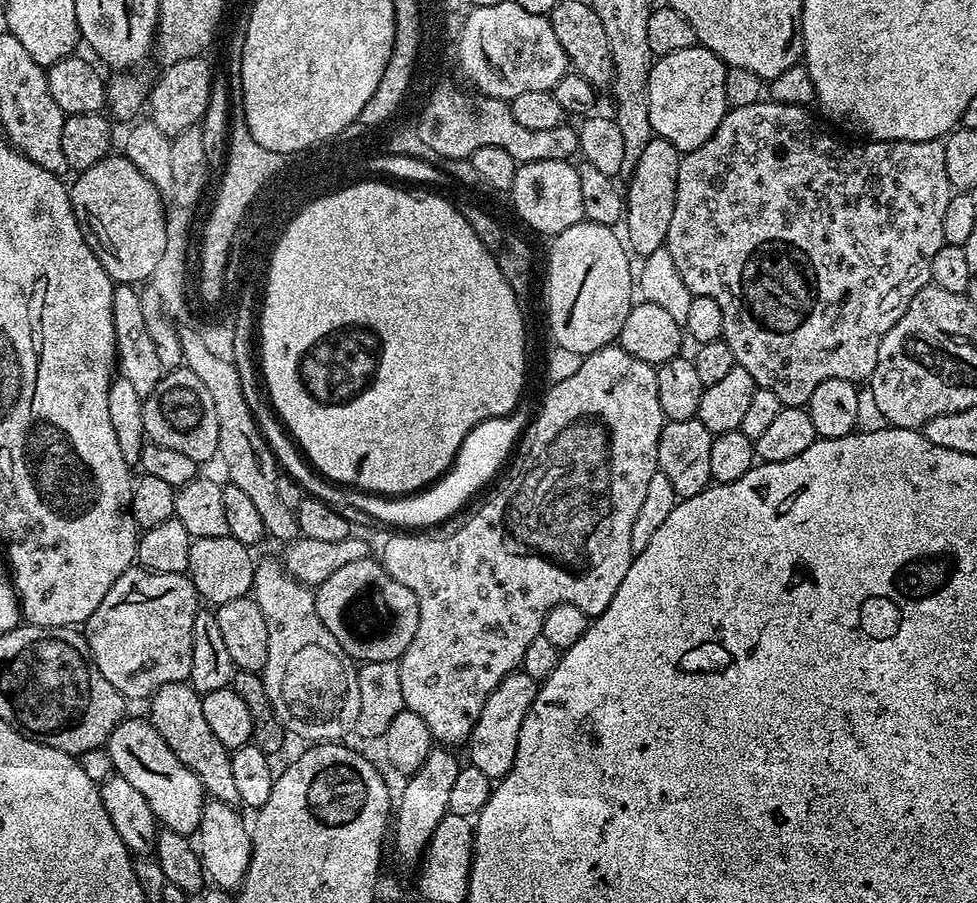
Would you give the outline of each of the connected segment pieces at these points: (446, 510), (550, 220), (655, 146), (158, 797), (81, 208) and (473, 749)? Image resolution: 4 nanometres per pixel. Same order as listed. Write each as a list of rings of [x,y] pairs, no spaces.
[[[520,406],[509,417],[487,419],[486,422],[479,423],[463,440],[451,468],[439,480],[417,493],[394,497],[348,488],[347,509],[358,510],[390,526],[404,526],[406,528],[403,529],[406,530],[422,530],[425,529],[422,528],[424,526],[438,524],[454,515],[476,492],[497,477],[513,453],[524,429],[531,423],[531,417],[531,411]]]
[[[535,160],[529,164],[520,164],[516,169],[510,199],[517,214],[545,238],[556,236],[562,230],[570,230],[570,226],[584,220],[578,167],[566,160]]]
[[[654,138],[646,146],[646,150],[642,150],[642,158],[638,158],[638,166],[630,174],[629,180],[632,181],[629,182],[628,188],[626,184],[623,223],[628,224],[627,247],[635,255],[637,252],[637,257],[649,256],[654,254],[654,250],[665,247],[670,230],[670,218],[674,215],[681,155],[682,153],[670,142]]]
[[[151,719],[121,720],[118,726],[114,726],[106,747],[116,767],[115,775],[126,778],[126,782],[142,793],[163,827],[186,837],[191,837],[197,831],[206,803],[204,786],[194,770],[178,762],[174,750],[166,746]]]
[[[123,154],[105,156],[75,179],[70,191],[76,224],[108,277],[116,284],[133,286],[147,281],[166,247],[167,215],[160,191]]]
[[[522,670],[509,674],[505,680],[492,691],[492,697],[486,702],[474,730],[470,734],[466,751],[471,767],[482,770],[493,782],[501,780],[514,766],[518,750],[518,730],[526,722],[526,714],[536,697],[538,682]]]

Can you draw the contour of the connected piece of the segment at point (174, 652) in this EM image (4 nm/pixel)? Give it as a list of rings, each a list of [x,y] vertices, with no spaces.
[[[133,566],[120,575],[118,582],[114,582],[110,590],[106,590],[106,598],[98,602],[98,610],[94,610],[94,614],[90,614],[83,625],[82,635],[88,641],[94,666],[98,666],[102,678],[106,678],[106,682],[110,682],[114,690],[122,693],[125,701],[147,701],[162,686],[183,684],[188,680],[197,611],[196,587],[185,573],[162,574]]]

